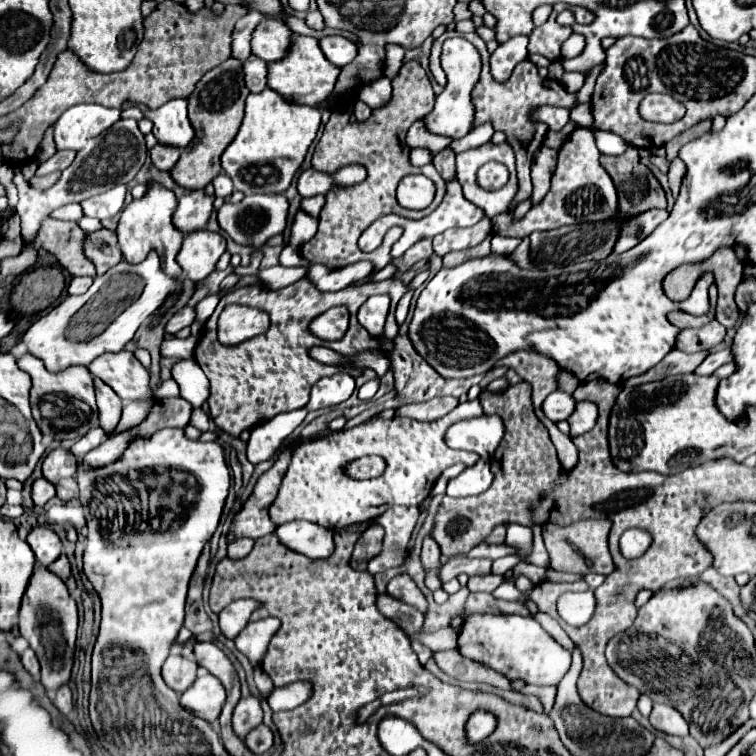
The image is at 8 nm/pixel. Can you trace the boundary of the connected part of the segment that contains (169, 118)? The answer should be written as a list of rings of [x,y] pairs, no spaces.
[[[171,100],[165,106],[152,110],[142,103],[133,103],[126,101],[123,103],[121,110],[129,108],[139,108],[145,118],[149,118],[153,126],[153,134],[159,144],[165,146],[175,146],[179,150],[185,150],[193,138],[195,130],[187,118],[187,100]]]

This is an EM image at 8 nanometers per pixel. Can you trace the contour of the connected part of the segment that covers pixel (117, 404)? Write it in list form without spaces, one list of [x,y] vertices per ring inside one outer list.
[[[95,378],[95,392],[99,406],[99,426],[105,430],[105,434],[113,434],[121,418],[121,400],[99,378]]]

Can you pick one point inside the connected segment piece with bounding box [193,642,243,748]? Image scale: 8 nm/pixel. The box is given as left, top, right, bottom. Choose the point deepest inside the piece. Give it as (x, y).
(208, 656)

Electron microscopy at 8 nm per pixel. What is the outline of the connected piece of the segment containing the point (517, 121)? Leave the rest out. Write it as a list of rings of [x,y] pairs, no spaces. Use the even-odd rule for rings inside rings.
[[[447,30],[443,36],[439,36],[439,38],[433,42],[431,56],[429,56],[429,60],[431,60],[431,72],[433,72],[435,80],[437,80],[441,86],[446,86],[447,83],[446,74],[440,65],[441,44],[445,42],[445,38],[451,38],[451,36],[463,36],[463,38],[467,38],[467,40],[479,50],[479,54],[482,58],[482,70],[479,82],[477,82],[477,86],[475,86],[475,90],[473,90],[473,102],[475,102],[475,108],[477,108],[477,120],[475,120],[475,124],[487,122],[487,116],[489,116],[489,120],[493,122],[495,130],[503,130],[503,132],[507,134],[507,142],[509,142],[513,148],[515,148],[515,146],[523,146],[523,138],[529,138],[529,144],[527,144],[525,150],[515,150],[515,156],[517,156],[517,176],[519,176],[519,192],[517,192],[517,196],[515,196],[515,204],[517,204],[517,202],[521,202],[523,198],[529,198],[529,196],[531,196],[533,186],[531,186],[531,178],[529,178],[529,168],[531,168],[531,162],[533,162],[535,152],[541,148],[543,138],[545,138],[545,134],[547,134],[547,124],[543,124],[543,122],[537,124],[535,120],[531,120],[531,112],[533,112],[535,108],[539,108],[539,106],[563,106],[563,108],[571,109],[575,104],[579,104],[579,102],[589,103],[592,98],[596,79],[605,64],[594,67],[593,70],[589,72],[585,84],[577,94],[567,92],[557,80],[555,80],[555,84],[553,84],[553,80],[541,78],[539,72],[535,70],[535,64],[531,64],[531,62],[521,62],[521,64],[517,64],[515,70],[513,70],[513,74],[511,74],[511,78],[509,78],[507,82],[495,82],[495,78],[493,78],[491,72],[489,72],[489,52],[487,52],[487,48],[485,48],[485,42],[483,42],[477,34],[459,34],[457,30]]]

